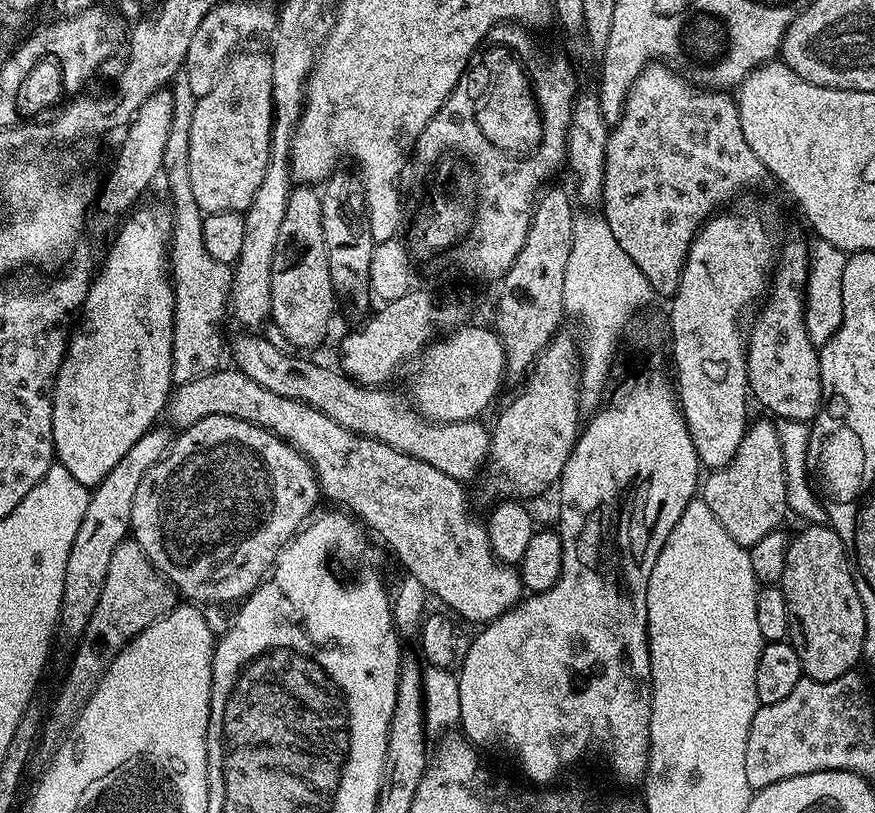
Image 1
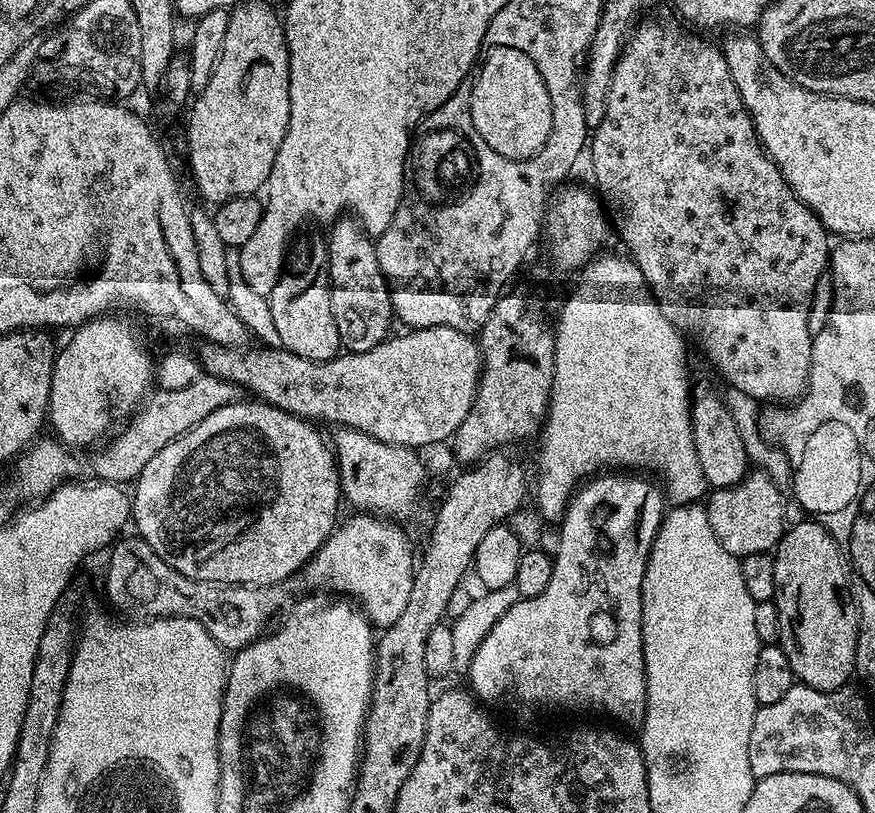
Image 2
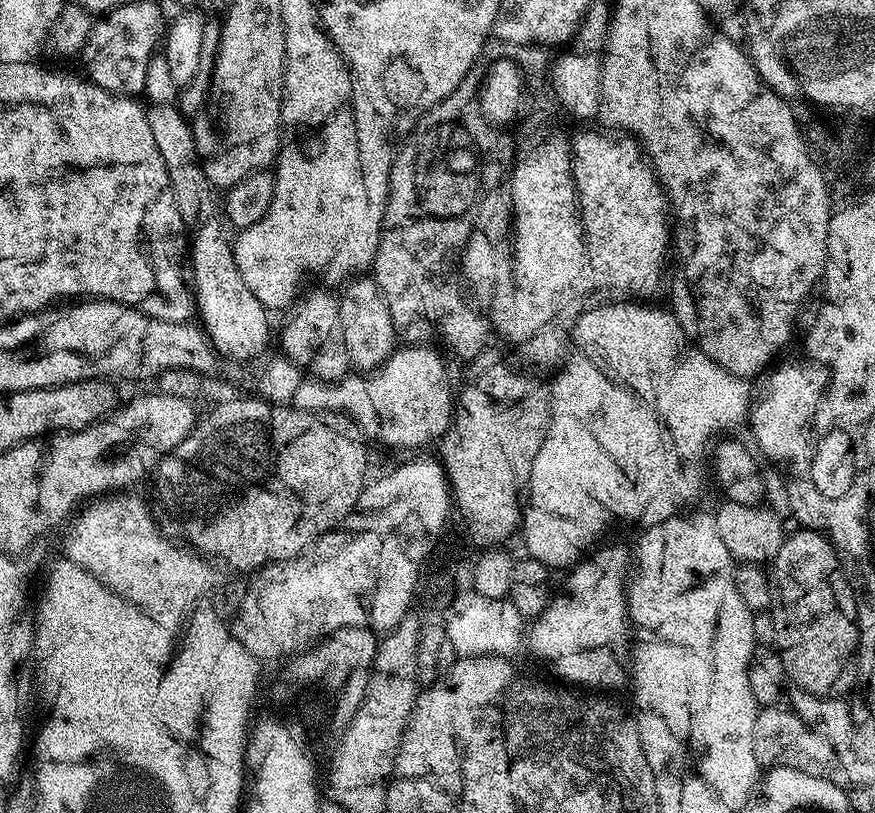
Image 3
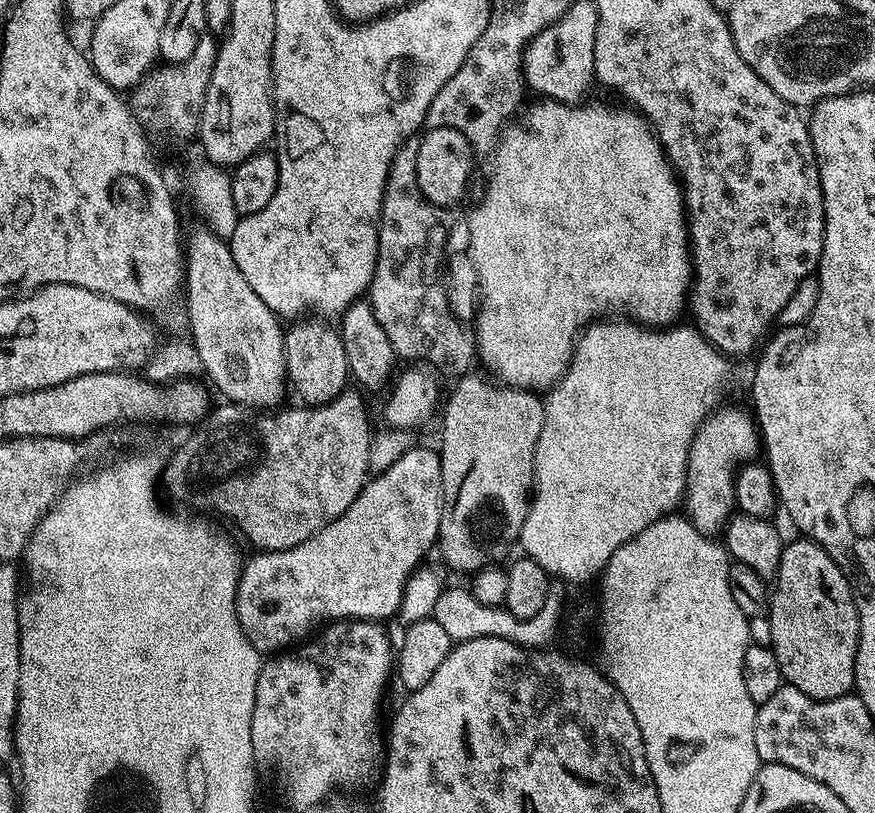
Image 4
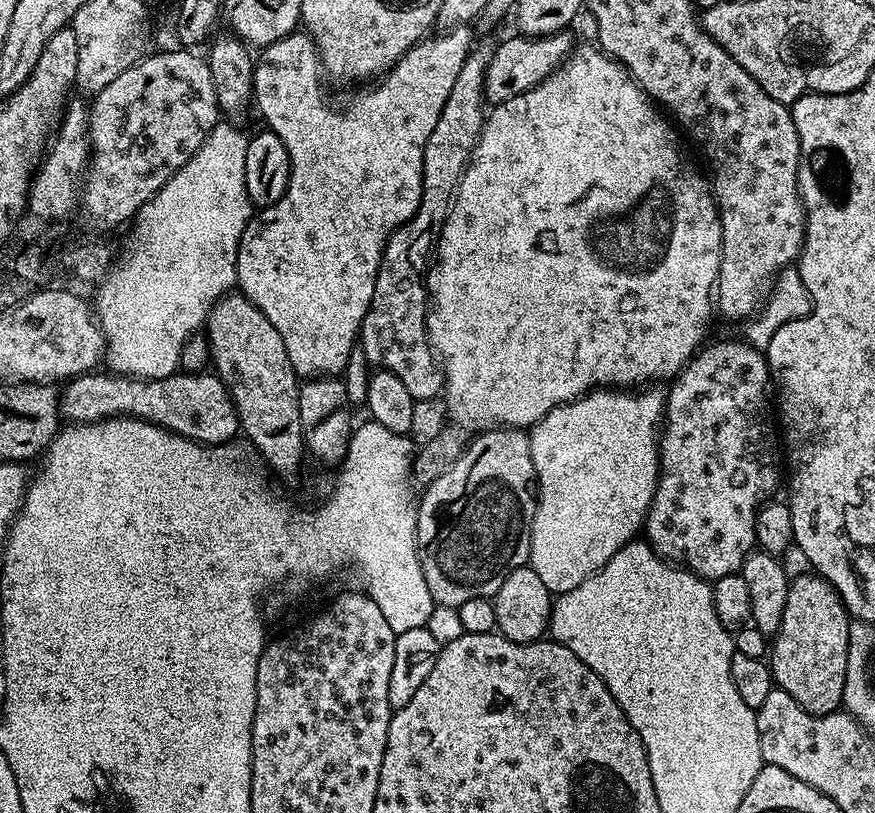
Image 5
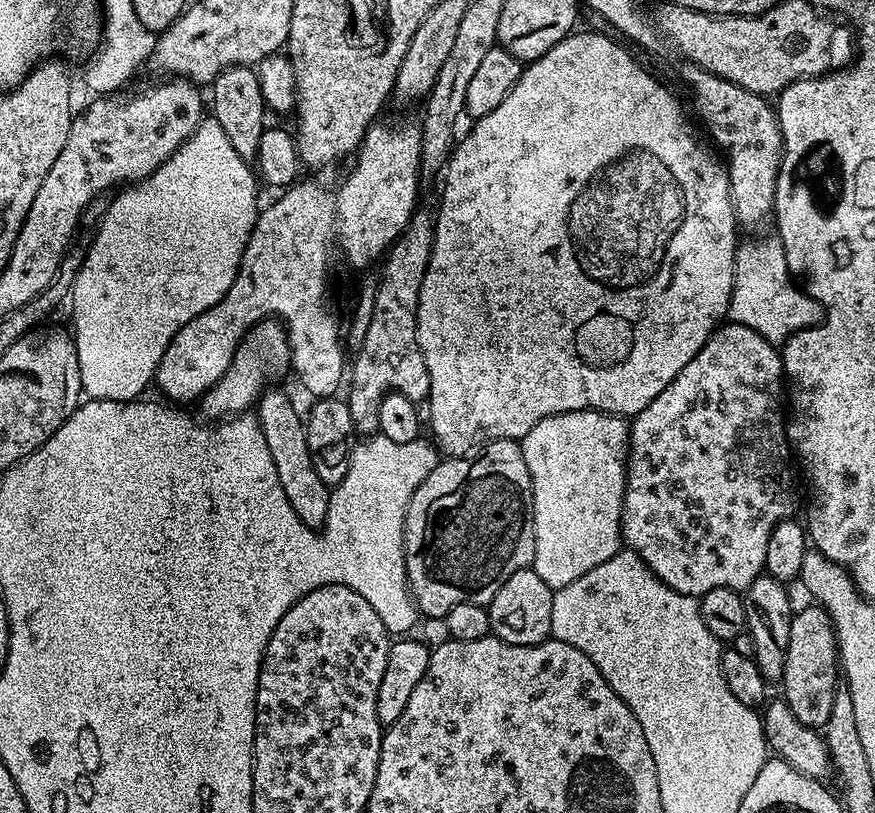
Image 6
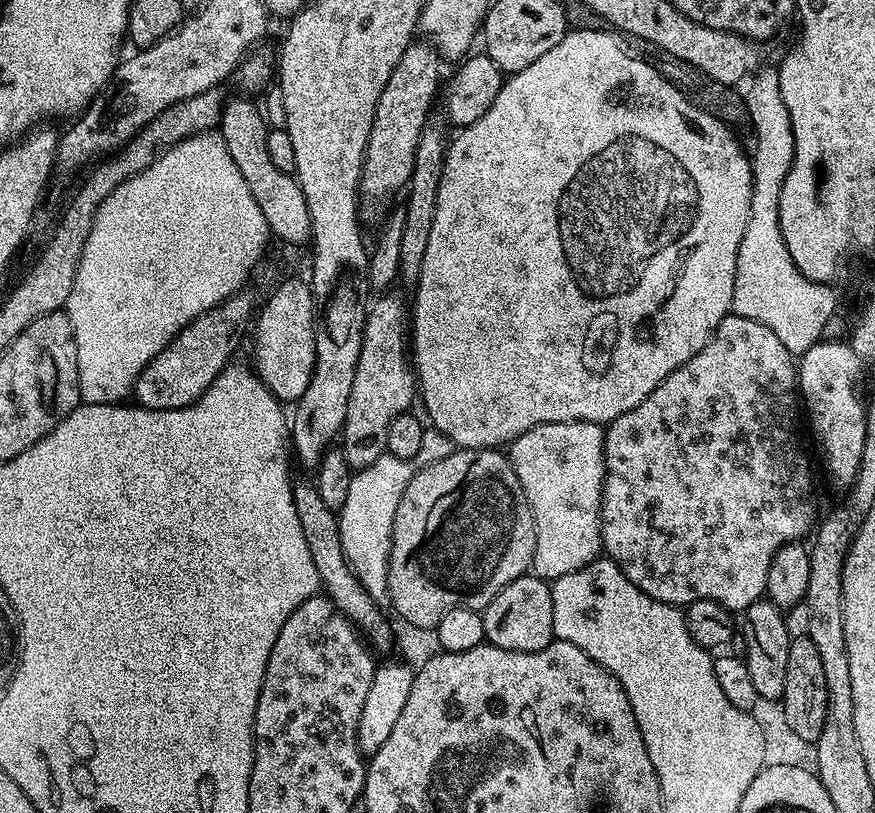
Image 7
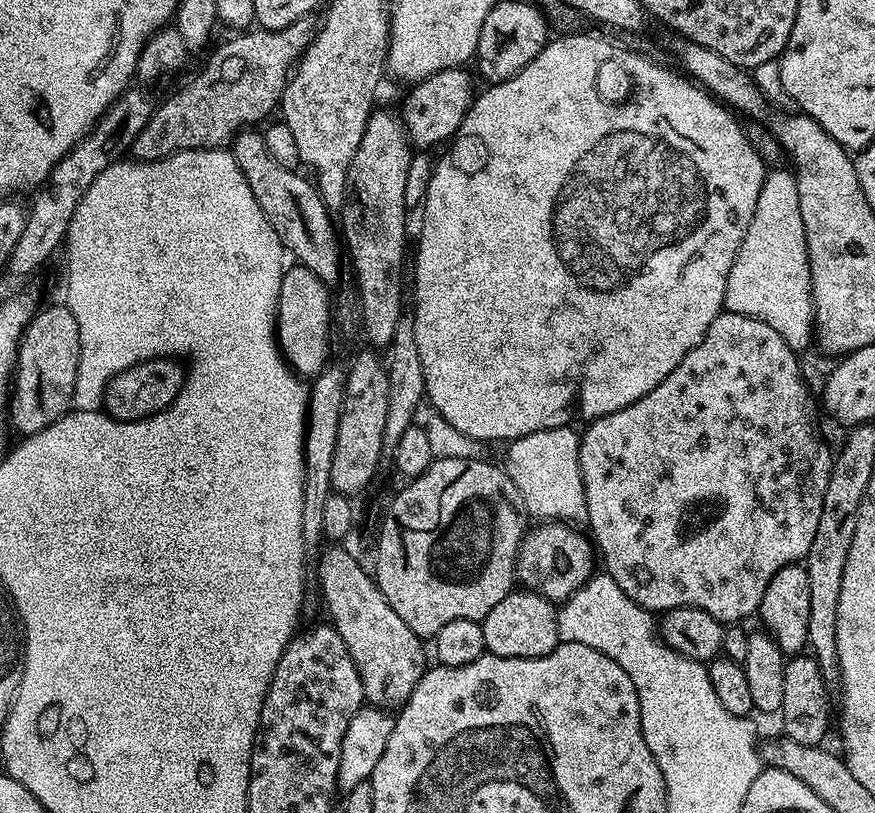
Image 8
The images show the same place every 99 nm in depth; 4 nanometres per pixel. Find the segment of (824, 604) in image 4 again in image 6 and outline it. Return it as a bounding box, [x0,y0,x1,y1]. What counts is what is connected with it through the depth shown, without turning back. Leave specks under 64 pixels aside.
[782,607,842,730]

